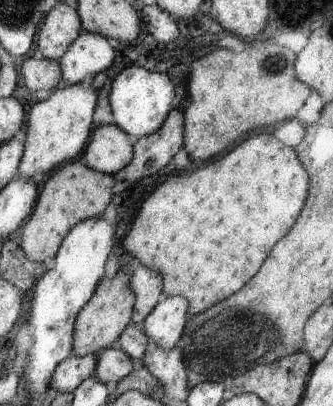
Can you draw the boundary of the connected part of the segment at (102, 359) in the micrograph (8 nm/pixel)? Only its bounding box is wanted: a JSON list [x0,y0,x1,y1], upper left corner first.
[94,347,135,383]

